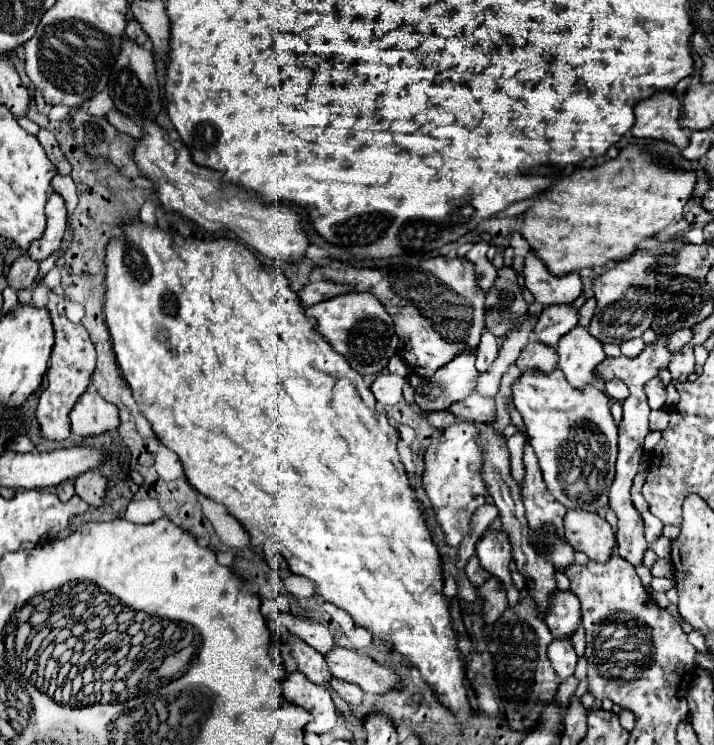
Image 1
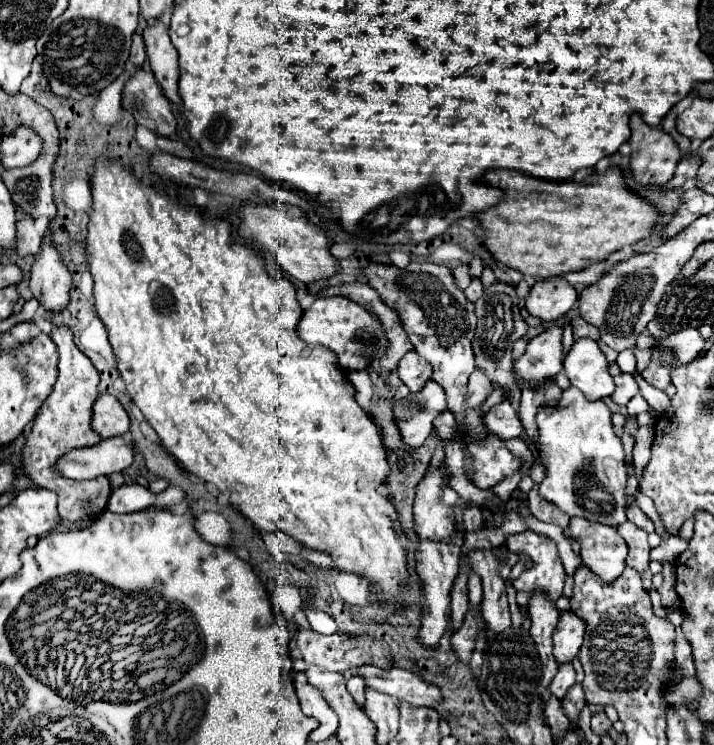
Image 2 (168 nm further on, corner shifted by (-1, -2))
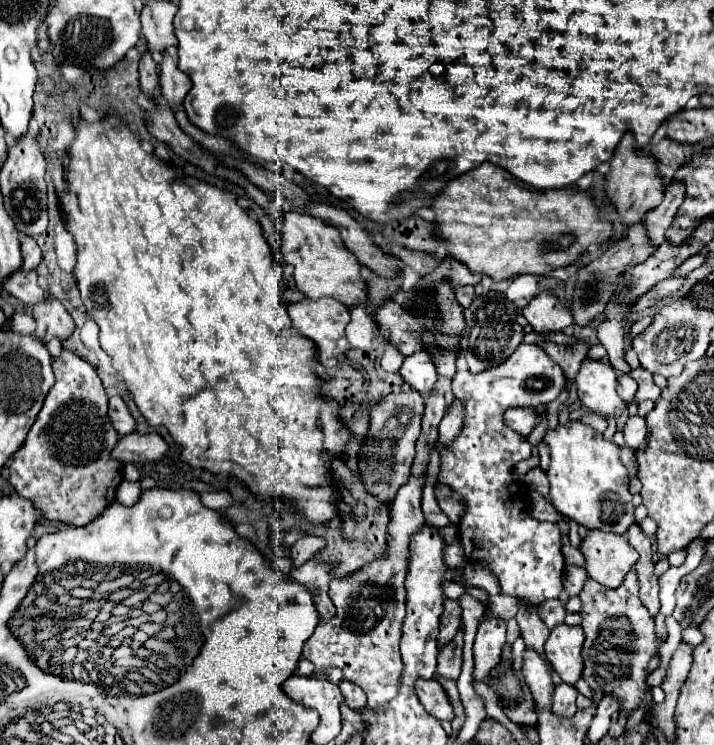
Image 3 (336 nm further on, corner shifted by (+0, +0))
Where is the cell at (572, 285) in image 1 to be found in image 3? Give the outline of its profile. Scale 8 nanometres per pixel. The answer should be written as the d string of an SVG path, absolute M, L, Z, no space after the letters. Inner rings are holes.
M540 291L524 309L522 315L532 325L534 331L564 331L574 323L570 309L560 297L550 291Z

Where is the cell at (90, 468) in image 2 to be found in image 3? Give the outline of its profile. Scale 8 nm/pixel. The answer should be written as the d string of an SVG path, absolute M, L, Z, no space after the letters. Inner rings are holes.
M134 431L134 433L128 433L118 439L110 457L120 461L122 465L146 463L146 461L156 461L156 459L164 457L166 449L168 449L168 445L162 441L162 437L158 433L140 435Z

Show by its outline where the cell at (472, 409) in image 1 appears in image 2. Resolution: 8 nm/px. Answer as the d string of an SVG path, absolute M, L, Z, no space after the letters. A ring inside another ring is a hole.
M503 401L497 407L493 407L485 415L485 423L501 439L515 439L515 437L521 437L521 433L523 433L519 415L517 415L517 411L513 409L513 405L509 401Z

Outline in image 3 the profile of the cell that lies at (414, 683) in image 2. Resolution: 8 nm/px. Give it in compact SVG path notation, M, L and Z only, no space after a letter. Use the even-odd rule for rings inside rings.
M416 679L414 689L416 689L416 695L418 695L418 699L422 701L422 705L428 713L438 717L440 721L444 721L444 719L452 721L454 719L452 705L450 705L442 685L438 685L438 681L434 681L434 679Z

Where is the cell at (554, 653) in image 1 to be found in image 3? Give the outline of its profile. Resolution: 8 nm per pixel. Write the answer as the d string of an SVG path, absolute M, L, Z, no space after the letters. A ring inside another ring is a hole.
M558 683L554 689L554 703L552 709L562 717L572 717L576 713L576 687L568 683Z

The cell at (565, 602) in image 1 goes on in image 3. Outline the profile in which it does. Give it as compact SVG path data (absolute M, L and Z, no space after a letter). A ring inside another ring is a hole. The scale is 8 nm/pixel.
M560 623L550 631L550 637L546 639L546 657L552 663L554 671L560 675L562 681L570 681L572 685L582 675L582 641L584 633L580 625L566 625Z

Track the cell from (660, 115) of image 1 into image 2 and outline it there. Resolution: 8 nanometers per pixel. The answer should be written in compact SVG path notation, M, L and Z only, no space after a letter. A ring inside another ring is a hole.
M631 115L631 161L629 161L629 169L635 177L637 183L641 183L643 187L663 187L675 173L675 167L681 159L681 153L675 145L675 141L659 127L649 127L647 123L643 123L643 119L639 115Z

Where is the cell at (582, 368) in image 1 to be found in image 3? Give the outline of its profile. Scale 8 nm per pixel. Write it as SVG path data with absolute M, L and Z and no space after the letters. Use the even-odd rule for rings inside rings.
M586 357L576 375L576 387L582 405L602 417L616 417L626 407L616 393L616 373L612 365L604 361Z

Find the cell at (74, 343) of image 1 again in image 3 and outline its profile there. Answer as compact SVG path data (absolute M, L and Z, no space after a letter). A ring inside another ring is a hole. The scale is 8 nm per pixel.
M62 349L52 365L56 383L50 389L44 407L36 423L32 425L22 449L16 451L12 457L8 481L14 485L18 495L30 499L46 519L82 527L102 515L102 511L114 501L116 487L124 479L122 463L110 459L110 449L114 449L118 433L112 429L112 423L108 419L108 395L94 367L68 349Z

